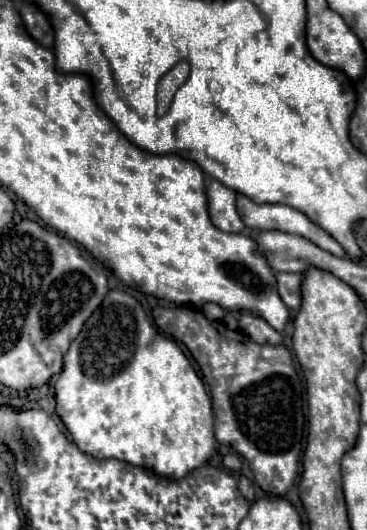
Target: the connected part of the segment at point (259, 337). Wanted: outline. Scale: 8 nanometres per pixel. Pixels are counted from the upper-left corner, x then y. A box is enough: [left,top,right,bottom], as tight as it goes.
[239,313,283,345]

